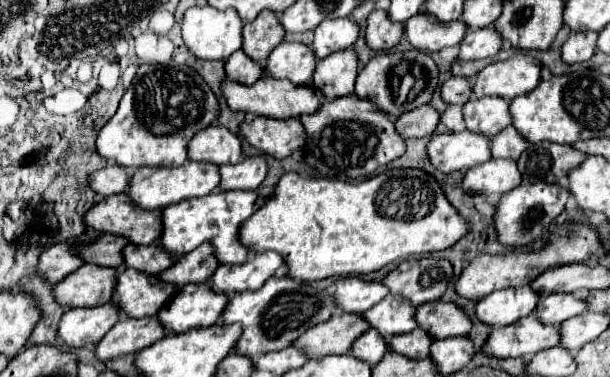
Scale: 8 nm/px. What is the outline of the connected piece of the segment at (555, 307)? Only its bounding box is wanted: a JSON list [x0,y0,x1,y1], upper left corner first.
[534,294,586,326]

